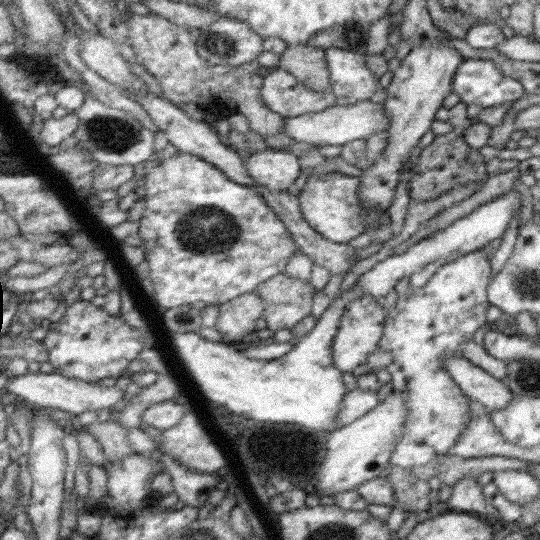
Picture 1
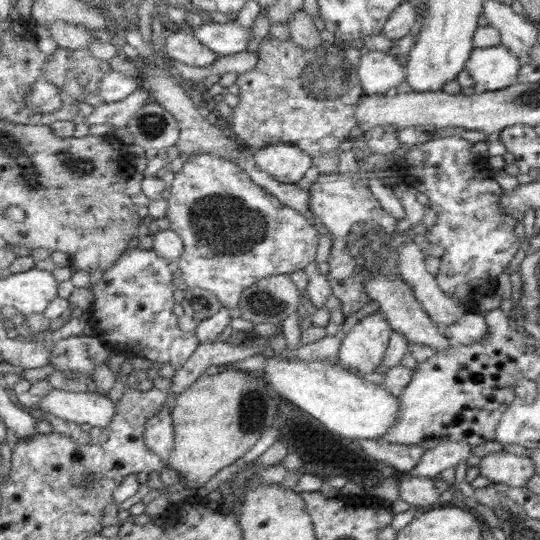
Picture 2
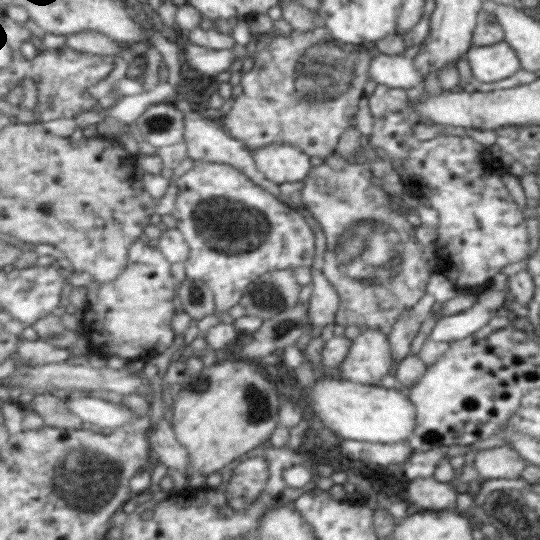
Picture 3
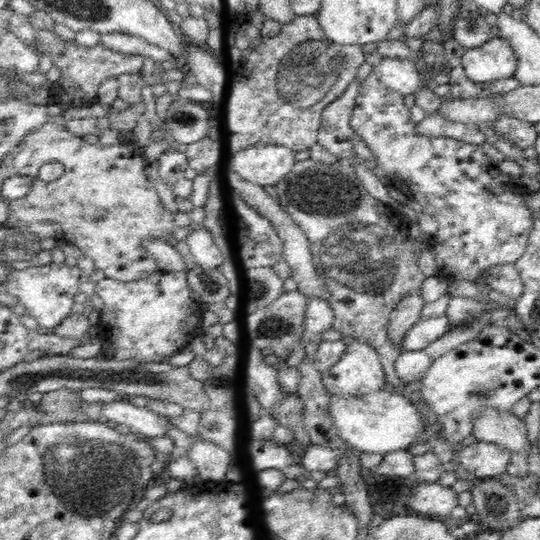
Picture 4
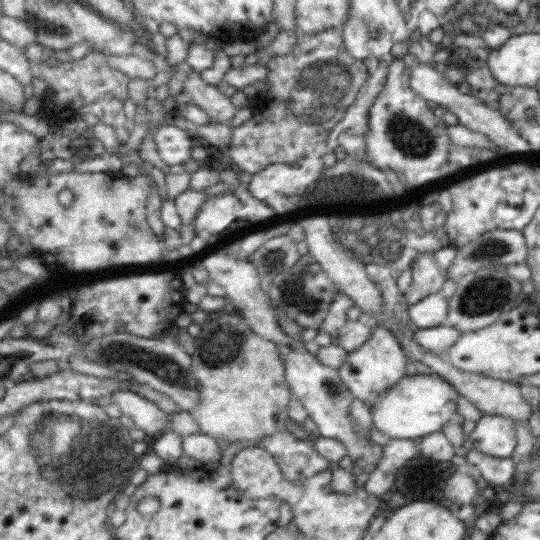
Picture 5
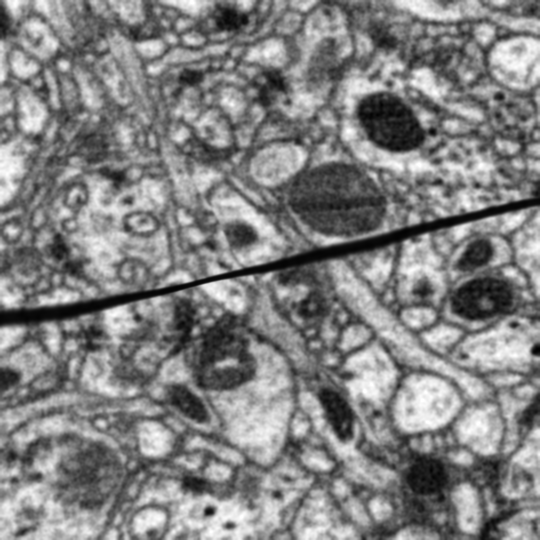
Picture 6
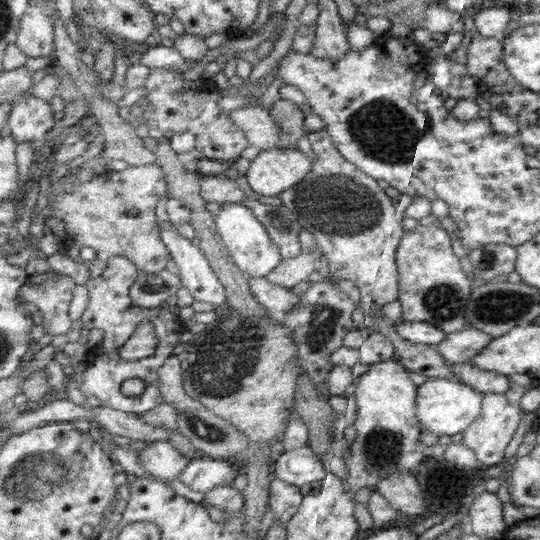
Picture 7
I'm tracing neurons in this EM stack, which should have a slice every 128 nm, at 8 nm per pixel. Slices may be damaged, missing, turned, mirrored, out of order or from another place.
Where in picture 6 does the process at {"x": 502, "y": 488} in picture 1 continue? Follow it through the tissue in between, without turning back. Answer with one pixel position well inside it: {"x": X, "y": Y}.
{"x": 479, "y": 427}

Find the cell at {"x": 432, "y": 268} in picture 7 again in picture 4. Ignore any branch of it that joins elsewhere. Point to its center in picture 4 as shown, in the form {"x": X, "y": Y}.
{"x": 407, "y": 312}

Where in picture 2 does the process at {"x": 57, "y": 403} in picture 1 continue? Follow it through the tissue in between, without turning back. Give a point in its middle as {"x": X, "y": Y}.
{"x": 91, "y": 409}

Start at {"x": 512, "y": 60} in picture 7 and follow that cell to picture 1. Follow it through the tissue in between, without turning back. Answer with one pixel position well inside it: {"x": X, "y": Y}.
{"x": 478, "y": 81}

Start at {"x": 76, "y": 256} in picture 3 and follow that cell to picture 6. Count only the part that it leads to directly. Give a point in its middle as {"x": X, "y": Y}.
{"x": 101, "y": 238}

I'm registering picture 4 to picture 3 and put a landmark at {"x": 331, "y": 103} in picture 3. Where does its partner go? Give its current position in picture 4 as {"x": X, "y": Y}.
{"x": 317, "y": 105}

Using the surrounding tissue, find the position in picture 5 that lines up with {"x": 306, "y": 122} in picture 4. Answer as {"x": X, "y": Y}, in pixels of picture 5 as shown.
{"x": 319, "y": 144}

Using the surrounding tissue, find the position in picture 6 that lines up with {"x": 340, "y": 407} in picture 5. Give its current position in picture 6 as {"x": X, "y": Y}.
{"x": 340, "y": 422}

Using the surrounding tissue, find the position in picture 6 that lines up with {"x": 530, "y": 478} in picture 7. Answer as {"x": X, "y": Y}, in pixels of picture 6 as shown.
{"x": 520, "y": 471}

